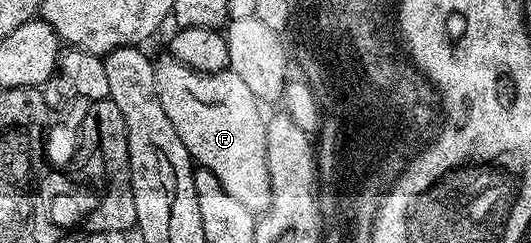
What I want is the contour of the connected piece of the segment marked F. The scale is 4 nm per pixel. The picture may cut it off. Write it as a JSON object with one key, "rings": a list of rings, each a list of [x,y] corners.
{"rings":[[[169,54],[156,57],[155,71],[159,102],[190,156],[223,182],[227,194],[243,202],[253,213],[264,213],[273,199],[273,187],[267,162],[267,120],[257,109],[257,96],[231,70],[202,74]]]}

